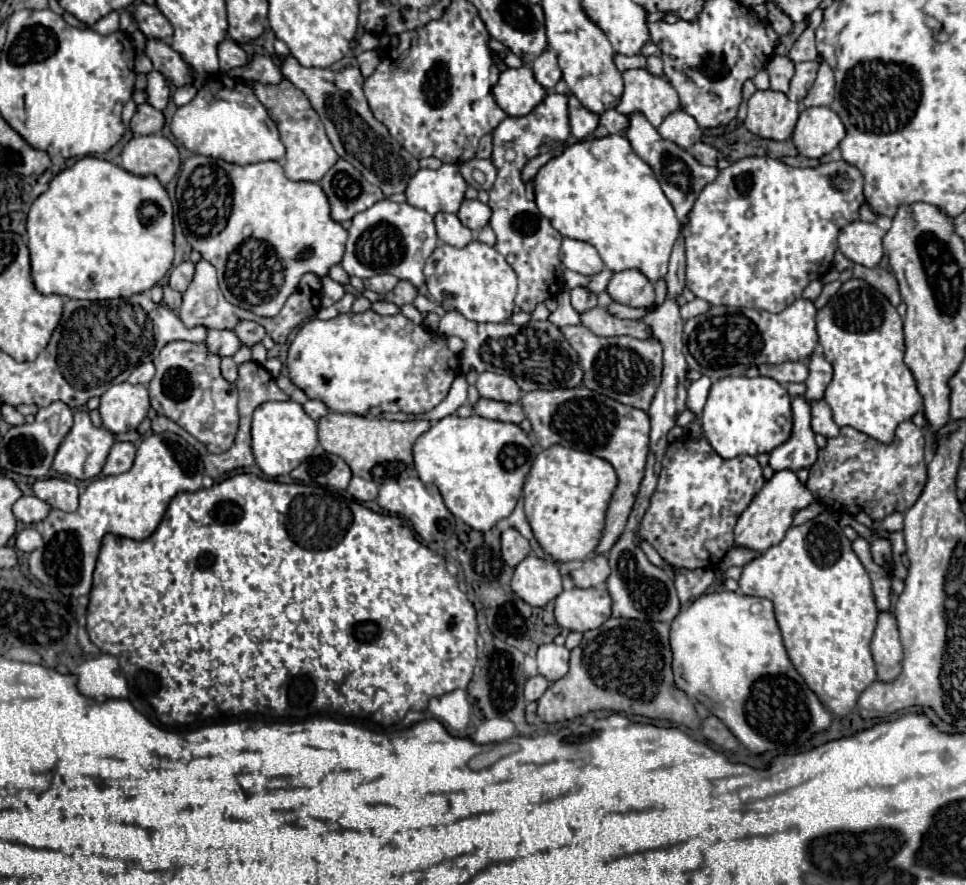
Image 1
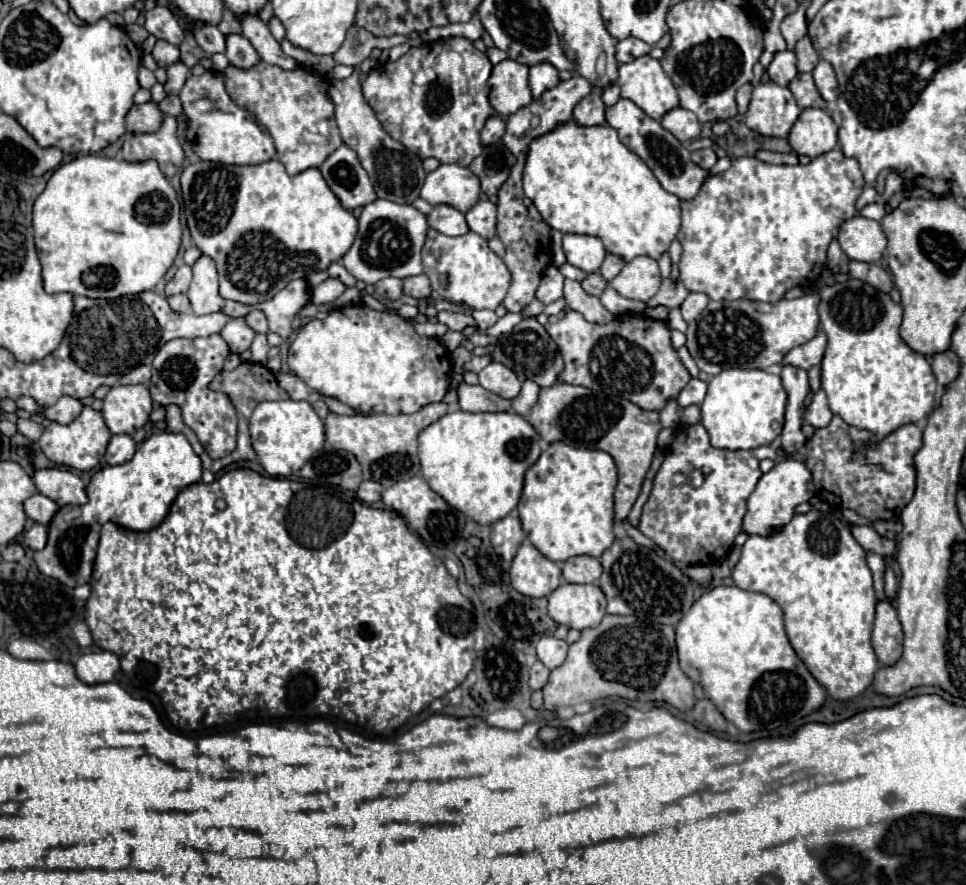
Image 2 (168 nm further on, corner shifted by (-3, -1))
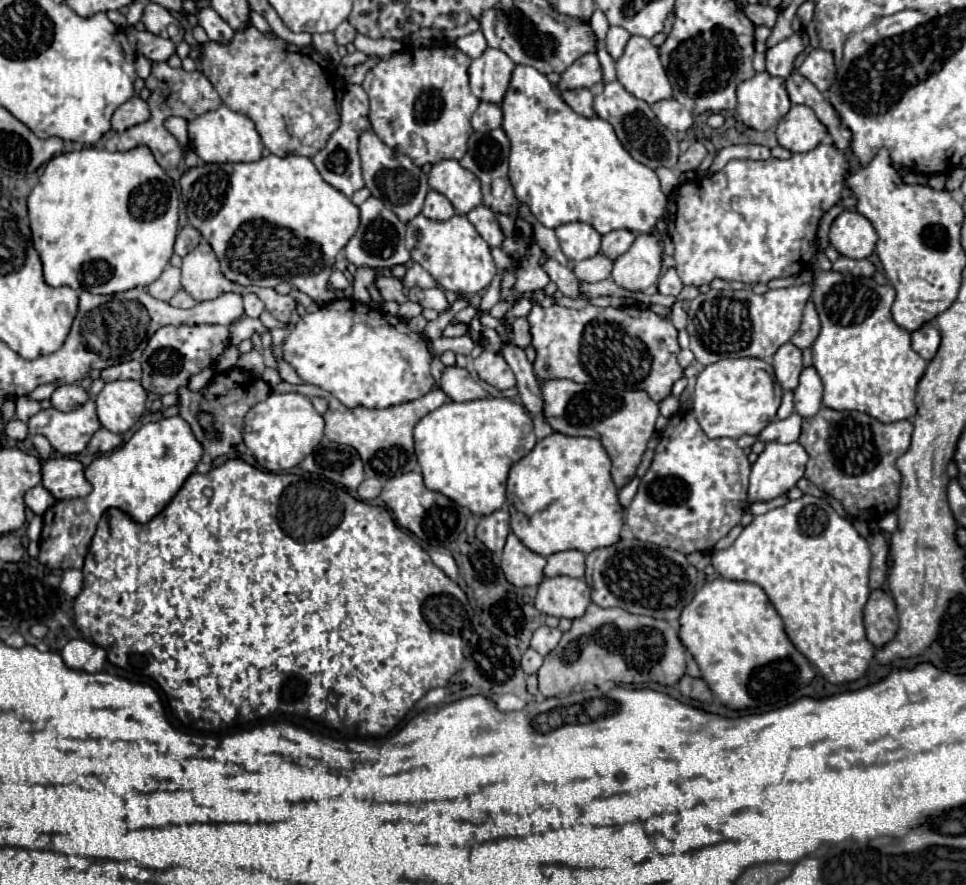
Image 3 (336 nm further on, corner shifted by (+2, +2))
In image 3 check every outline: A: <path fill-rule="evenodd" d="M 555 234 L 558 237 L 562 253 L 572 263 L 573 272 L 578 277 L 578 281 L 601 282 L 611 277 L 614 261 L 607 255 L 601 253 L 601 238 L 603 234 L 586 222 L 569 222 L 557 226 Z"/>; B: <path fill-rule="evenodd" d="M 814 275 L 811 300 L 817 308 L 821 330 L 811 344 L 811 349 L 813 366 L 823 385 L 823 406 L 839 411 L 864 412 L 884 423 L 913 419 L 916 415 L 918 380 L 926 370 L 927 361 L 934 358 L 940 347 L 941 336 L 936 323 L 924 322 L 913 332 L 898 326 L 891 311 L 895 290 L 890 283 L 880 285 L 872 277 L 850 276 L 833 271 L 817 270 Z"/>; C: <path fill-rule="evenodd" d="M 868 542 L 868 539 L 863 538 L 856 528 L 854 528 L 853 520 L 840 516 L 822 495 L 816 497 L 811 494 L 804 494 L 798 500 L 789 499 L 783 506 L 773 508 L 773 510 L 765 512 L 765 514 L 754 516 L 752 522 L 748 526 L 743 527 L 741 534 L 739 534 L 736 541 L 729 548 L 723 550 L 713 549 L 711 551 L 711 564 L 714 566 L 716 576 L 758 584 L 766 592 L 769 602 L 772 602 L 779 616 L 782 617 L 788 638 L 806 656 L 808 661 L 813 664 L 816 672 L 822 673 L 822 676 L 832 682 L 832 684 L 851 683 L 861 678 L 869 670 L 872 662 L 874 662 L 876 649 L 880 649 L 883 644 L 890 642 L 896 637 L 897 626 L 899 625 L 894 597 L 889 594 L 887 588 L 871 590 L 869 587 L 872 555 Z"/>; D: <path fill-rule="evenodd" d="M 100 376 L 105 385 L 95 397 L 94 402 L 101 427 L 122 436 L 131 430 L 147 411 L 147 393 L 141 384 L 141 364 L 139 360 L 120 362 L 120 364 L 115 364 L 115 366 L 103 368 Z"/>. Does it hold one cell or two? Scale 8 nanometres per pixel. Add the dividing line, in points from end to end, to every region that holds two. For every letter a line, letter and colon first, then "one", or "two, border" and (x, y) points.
A: two, border (600, 252), (598, 251), (590, 257), (572, 263)
B: two, border (910, 332), (909, 343), (926, 361)
C: two, border (871, 590), (863, 606), (862, 620), (865, 635), (876, 648)
D: two, border (140, 381), (138, 379), (116, 379), (105, 383)

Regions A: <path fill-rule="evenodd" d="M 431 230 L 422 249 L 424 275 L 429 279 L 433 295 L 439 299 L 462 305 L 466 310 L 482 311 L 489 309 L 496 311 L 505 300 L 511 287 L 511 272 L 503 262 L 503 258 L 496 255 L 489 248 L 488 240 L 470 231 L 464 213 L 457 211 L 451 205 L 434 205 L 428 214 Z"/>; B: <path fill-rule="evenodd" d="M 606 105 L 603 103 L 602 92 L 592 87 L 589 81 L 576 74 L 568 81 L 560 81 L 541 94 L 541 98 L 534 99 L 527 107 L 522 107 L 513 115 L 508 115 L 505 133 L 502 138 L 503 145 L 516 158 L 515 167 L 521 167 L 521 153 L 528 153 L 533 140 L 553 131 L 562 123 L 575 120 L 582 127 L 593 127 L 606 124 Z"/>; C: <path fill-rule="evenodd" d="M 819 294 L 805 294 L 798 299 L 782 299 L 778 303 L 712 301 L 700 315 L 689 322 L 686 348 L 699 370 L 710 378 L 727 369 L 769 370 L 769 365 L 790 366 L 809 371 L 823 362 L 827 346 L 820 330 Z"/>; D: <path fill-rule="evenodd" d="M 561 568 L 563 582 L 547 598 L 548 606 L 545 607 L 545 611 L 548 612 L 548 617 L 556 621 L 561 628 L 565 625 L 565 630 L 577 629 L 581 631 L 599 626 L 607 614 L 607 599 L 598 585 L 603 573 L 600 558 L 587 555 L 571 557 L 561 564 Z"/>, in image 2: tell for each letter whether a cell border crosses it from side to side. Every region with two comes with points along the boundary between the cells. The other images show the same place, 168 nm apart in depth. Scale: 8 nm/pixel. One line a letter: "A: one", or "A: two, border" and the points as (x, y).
A: two, border (431, 228), (449, 236), (456, 236), (469, 231)
B: two, border (593, 87), (573, 107), (572, 119)
C: two, border (819, 329), (810, 340), (791, 348), (782, 357), (779, 365)
D: two, border (563, 581), (571, 583), (592, 582), (597, 584)

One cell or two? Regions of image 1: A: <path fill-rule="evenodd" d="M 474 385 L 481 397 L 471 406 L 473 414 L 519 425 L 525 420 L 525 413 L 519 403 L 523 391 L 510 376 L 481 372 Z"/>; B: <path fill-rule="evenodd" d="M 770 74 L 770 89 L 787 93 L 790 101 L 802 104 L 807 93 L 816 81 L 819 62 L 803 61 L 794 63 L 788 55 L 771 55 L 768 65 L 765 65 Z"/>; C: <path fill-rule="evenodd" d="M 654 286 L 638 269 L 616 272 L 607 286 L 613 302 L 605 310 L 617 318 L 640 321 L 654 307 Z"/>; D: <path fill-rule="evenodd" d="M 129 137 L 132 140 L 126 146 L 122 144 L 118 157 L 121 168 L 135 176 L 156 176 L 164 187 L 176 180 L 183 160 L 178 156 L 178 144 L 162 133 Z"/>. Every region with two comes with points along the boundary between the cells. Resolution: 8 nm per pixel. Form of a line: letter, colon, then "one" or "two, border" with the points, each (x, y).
A: two, border (481, 397), (500, 401), (518, 403)
B: two, border (795, 63), (791, 78), (787, 93)
C: two, border (613, 301), (632, 307), (651, 307)
D: one

